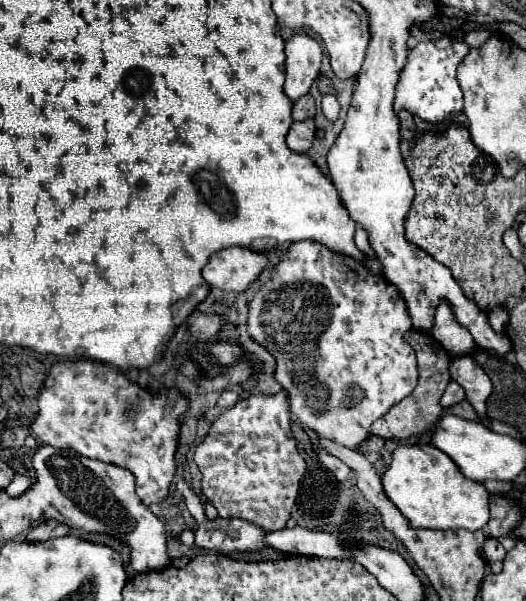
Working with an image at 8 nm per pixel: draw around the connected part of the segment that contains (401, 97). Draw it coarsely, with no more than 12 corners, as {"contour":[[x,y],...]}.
{"contour":[[450,35],[410,49],[394,111],[428,123],[462,113],[456,69],[470,47]]}

